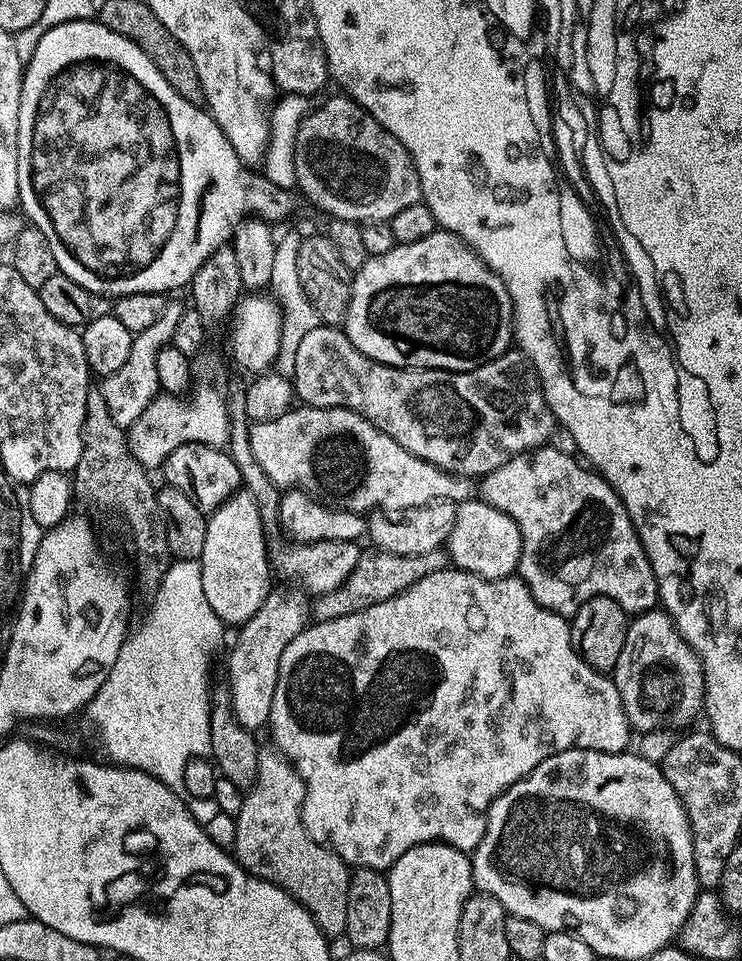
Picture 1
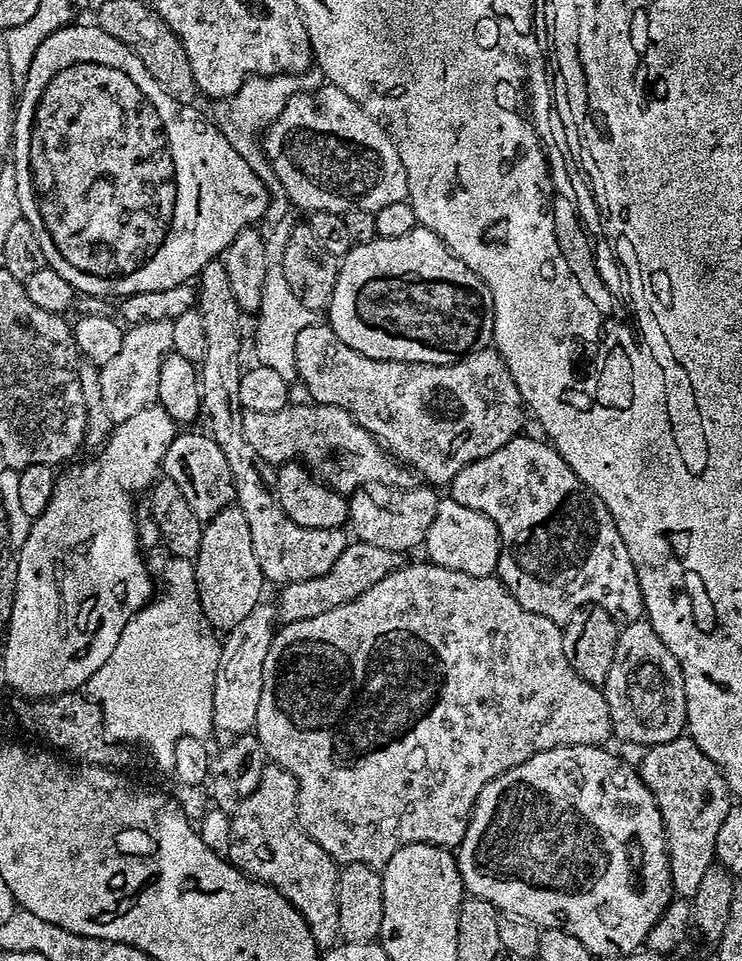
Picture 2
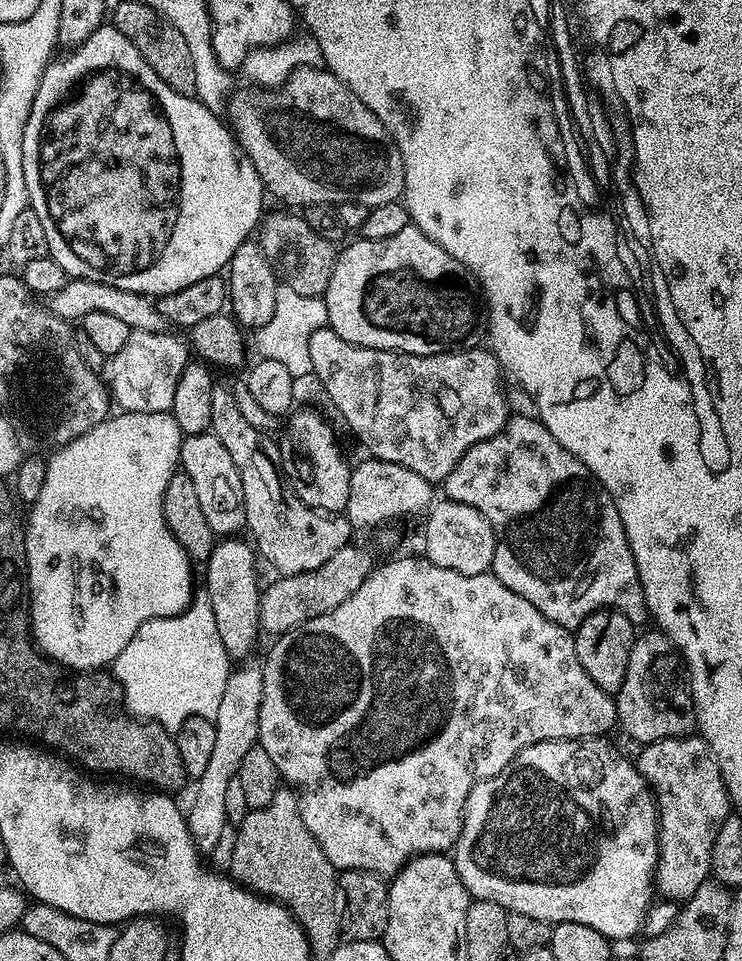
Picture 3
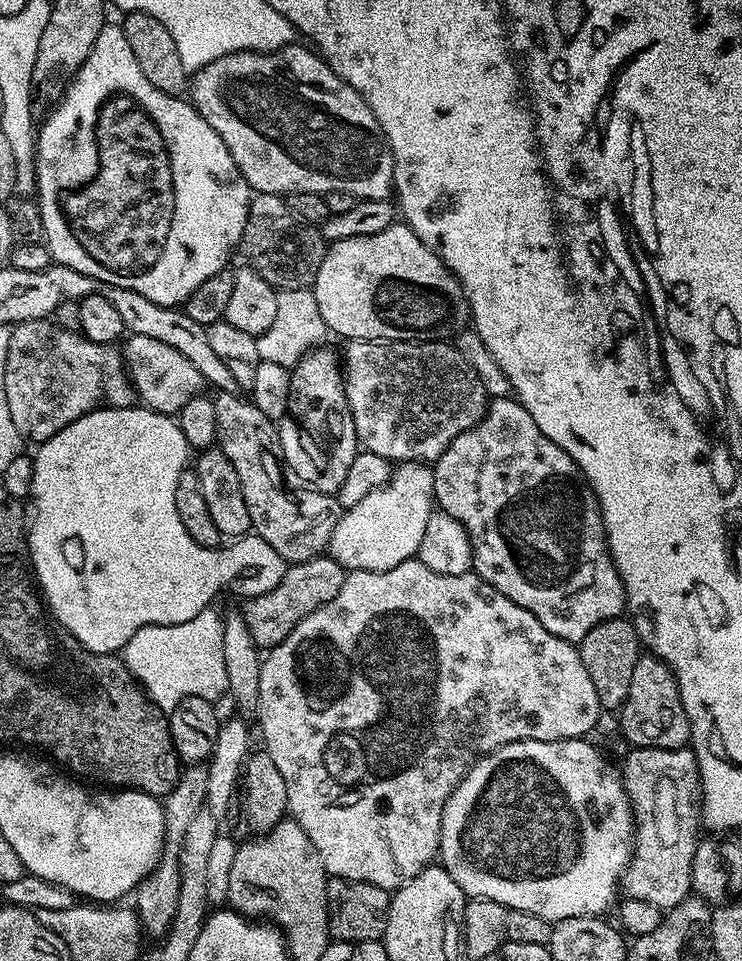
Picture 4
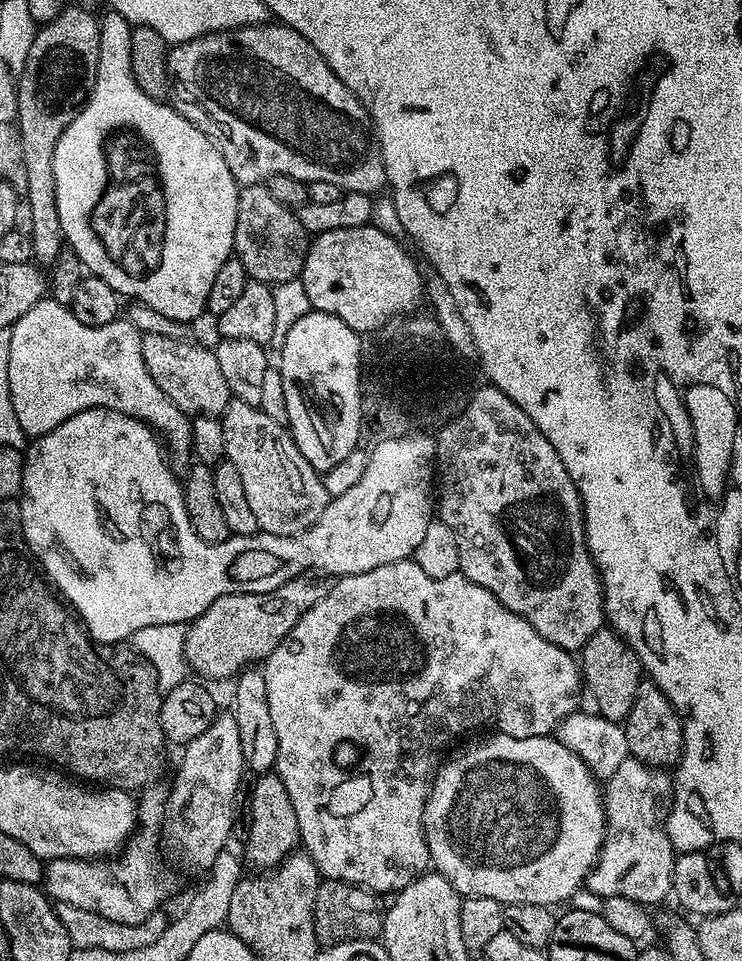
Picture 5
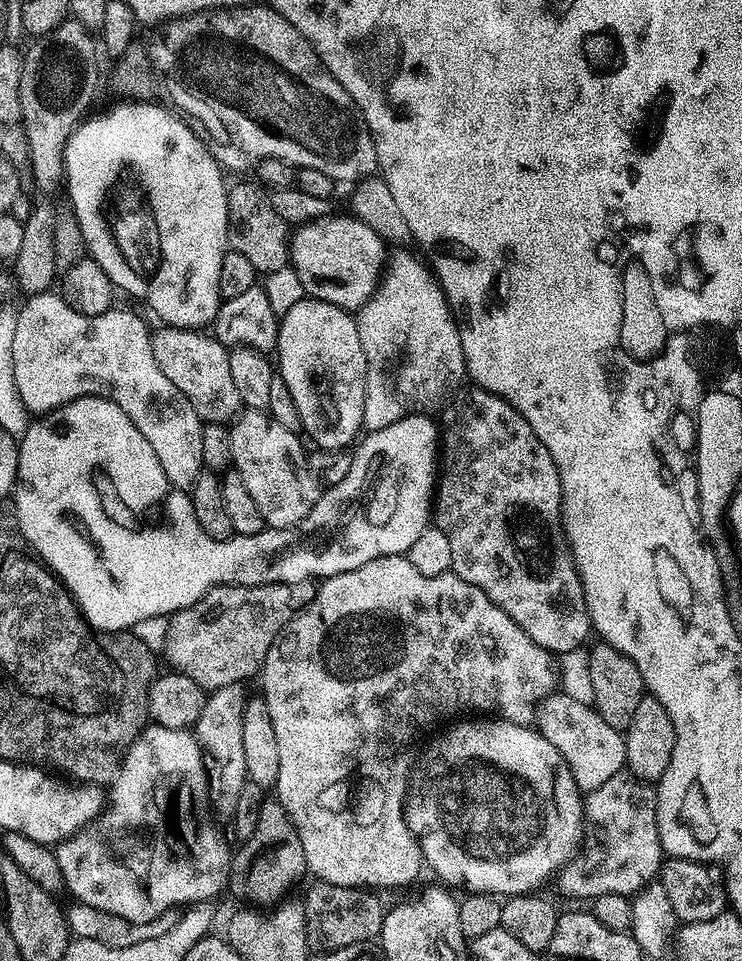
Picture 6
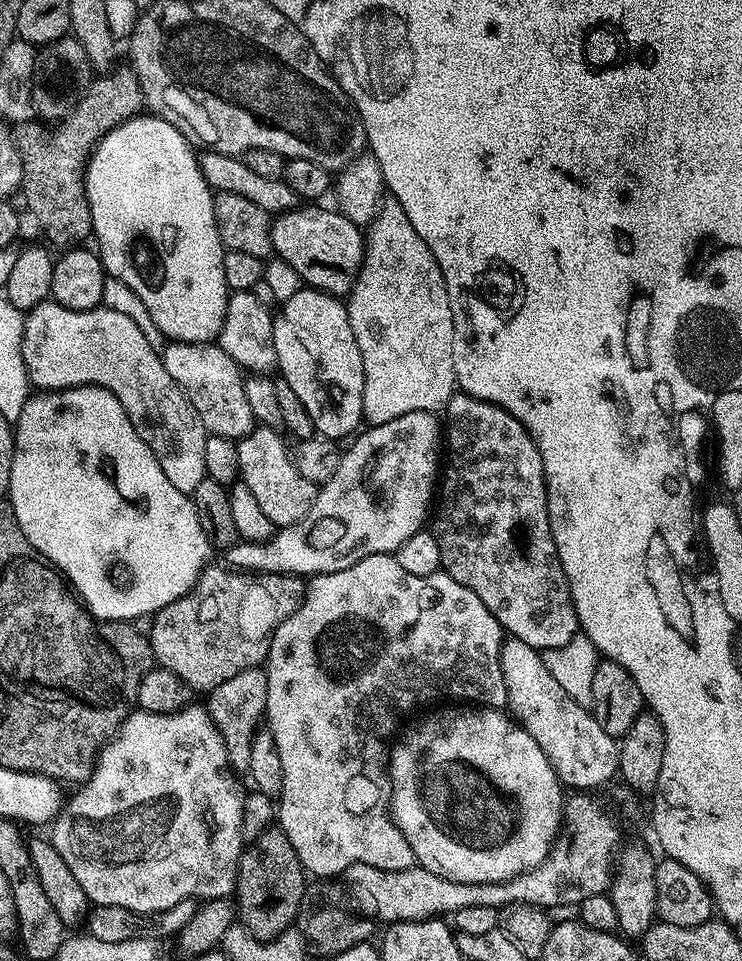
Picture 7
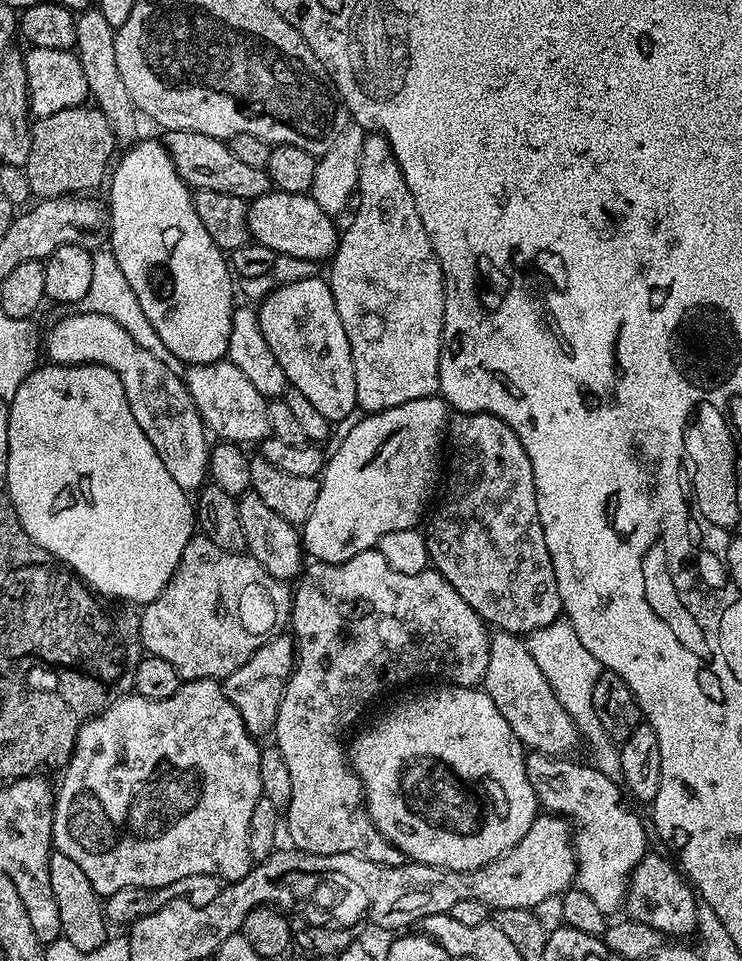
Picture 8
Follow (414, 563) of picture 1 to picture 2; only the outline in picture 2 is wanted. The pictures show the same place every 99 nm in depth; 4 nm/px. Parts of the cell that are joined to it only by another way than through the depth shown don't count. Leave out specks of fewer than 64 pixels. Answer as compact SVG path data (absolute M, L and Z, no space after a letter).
M363 542L349 543L348 548L338 558L338 562L334 562L334 566L326 574L302 582L285 584L279 589L279 619L284 624L293 624L306 618L318 618L318 614L326 614L326 610L338 610L338 606L354 602L354 598L366 594L370 586L382 582L382 578L386 578L397 564L397 557L382 546Z

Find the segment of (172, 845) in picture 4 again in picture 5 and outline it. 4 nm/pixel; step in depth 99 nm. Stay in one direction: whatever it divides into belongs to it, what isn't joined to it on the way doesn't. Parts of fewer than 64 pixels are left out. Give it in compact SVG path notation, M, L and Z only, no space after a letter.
M231 711L217 714L198 738L183 745L182 752L184 757L172 780L172 793L166 796L166 836L176 843L181 858L194 871L203 873L216 855L229 847L232 823L236 820L236 808L232 803L236 800L240 779L246 776L238 722Z

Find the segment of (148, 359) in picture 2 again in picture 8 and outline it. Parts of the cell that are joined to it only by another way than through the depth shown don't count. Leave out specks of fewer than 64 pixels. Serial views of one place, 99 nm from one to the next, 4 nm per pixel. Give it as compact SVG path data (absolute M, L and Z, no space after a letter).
M227 358L216 360L213 364L191 365L182 379L205 429L217 441L249 446L269 439L268 400L254 390L254 382L249 382L242 370L238 370L238 366L231 364Z

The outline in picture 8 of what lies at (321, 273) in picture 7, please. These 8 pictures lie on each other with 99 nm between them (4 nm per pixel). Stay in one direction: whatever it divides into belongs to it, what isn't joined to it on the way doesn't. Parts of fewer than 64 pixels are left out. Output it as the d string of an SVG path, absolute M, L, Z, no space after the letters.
M269 190L256 200L251 201L248 206L248 234L255 243L262 246L270 246L277 256L289 256L290 258L306 258L324 262L331 257L336 250L338 243L338 228L334 225L333 217L323 212L322 207L309 194L299 192L290 194L289 192L277 192Z

